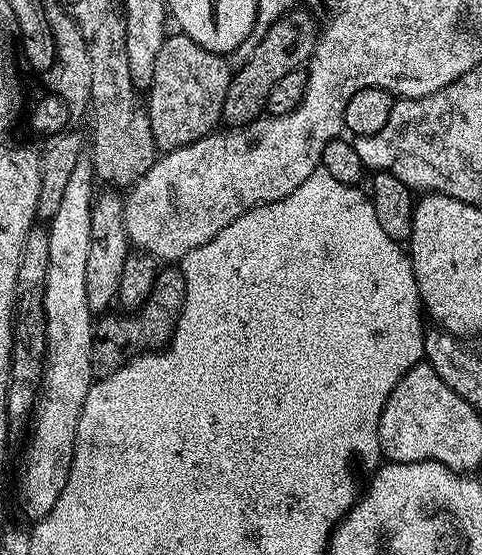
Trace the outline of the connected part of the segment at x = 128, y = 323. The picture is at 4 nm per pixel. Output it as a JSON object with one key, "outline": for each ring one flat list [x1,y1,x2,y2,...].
{"outline":[[161,268,153,281,149,297,138,309,119,311,120,313,112,311,95,322,92,330,93,378,109,377,114,367,133,361,135,357,141,357,144,353,154,353,165,348,176,330,183,306,184,277,179,268]]}

